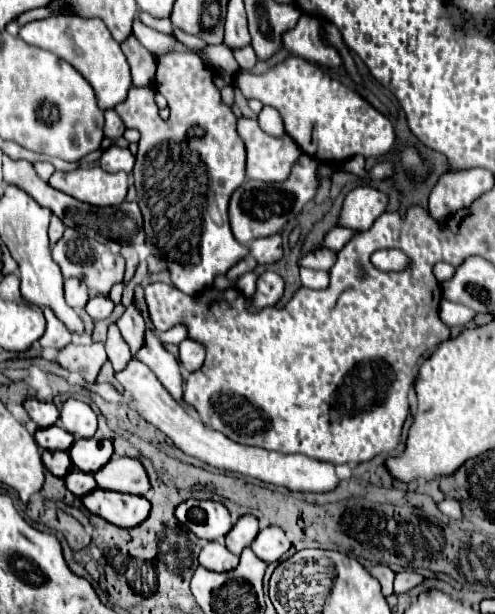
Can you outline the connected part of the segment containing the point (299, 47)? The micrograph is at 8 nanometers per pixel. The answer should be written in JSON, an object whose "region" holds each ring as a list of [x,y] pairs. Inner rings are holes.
{"region":[[[301,16],[297,26],[281,36],[283,48],[293,56],[317,62],[321,66],[341,66],[339,52],[321,42],[321,22],[311,16]]]}

